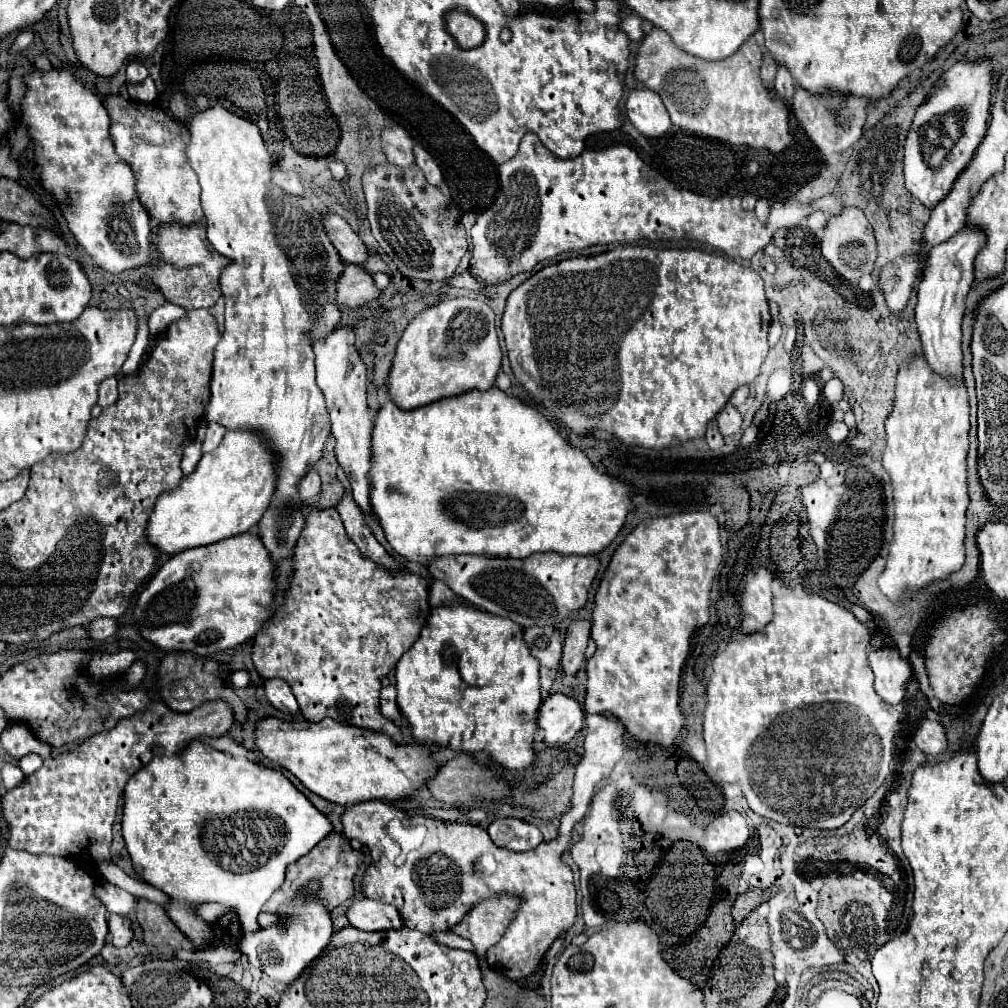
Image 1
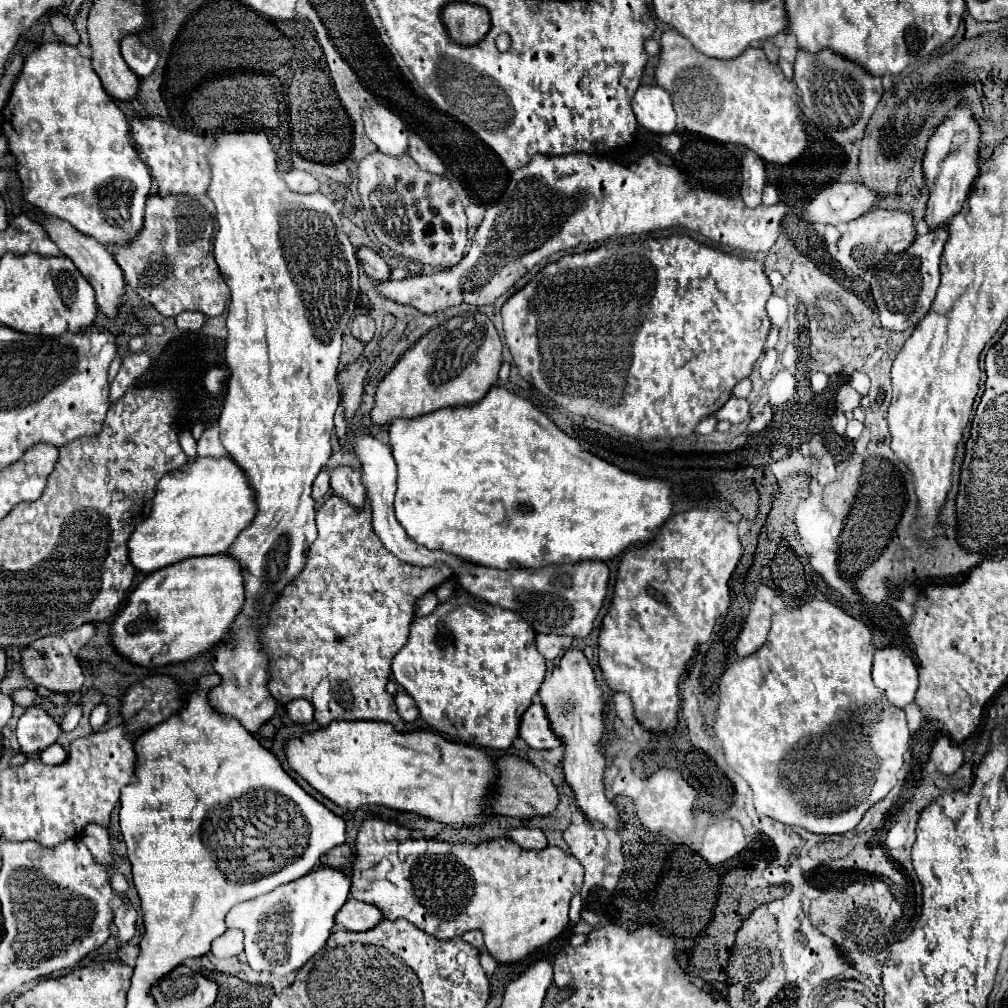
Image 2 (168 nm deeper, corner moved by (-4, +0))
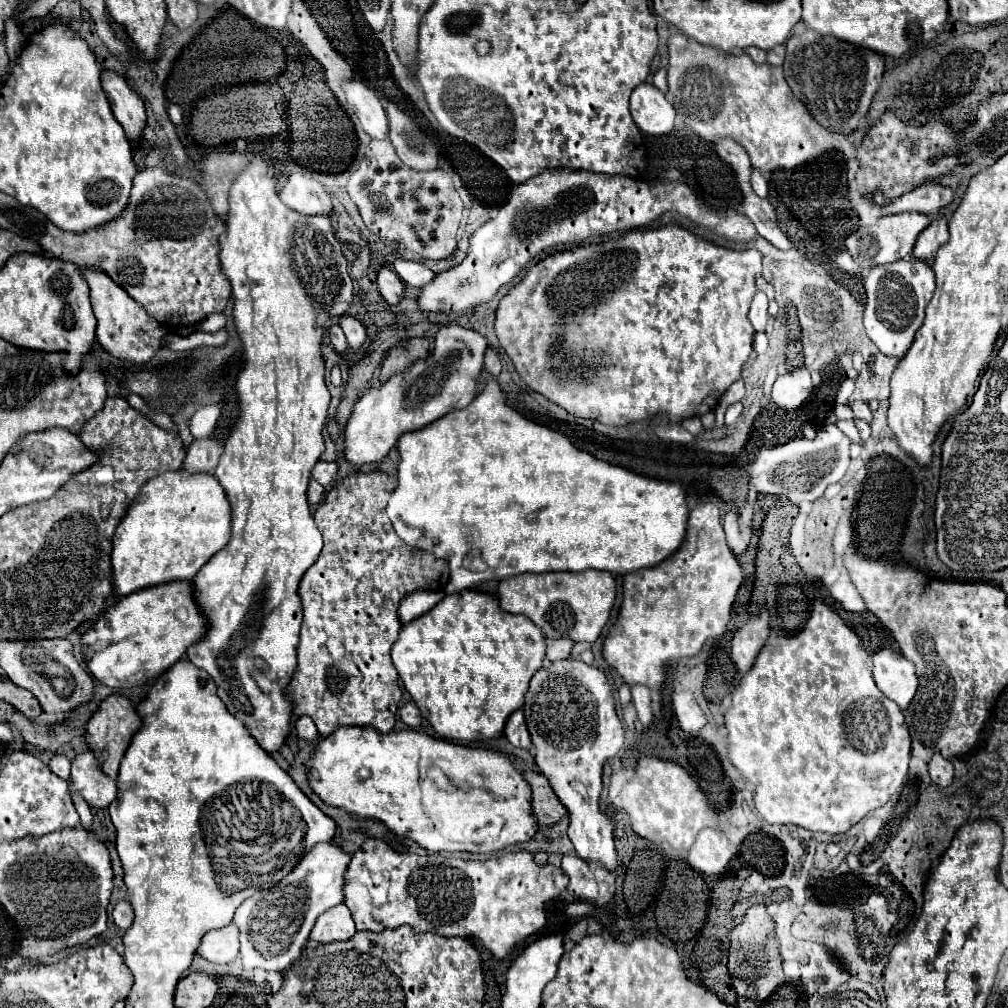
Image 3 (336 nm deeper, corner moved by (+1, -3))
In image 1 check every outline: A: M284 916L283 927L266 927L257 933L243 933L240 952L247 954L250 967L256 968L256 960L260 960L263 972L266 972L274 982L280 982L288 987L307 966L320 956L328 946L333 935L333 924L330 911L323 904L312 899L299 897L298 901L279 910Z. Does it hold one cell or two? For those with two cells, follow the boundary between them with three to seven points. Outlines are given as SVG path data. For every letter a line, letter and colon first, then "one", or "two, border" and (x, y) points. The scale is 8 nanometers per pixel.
A: one

